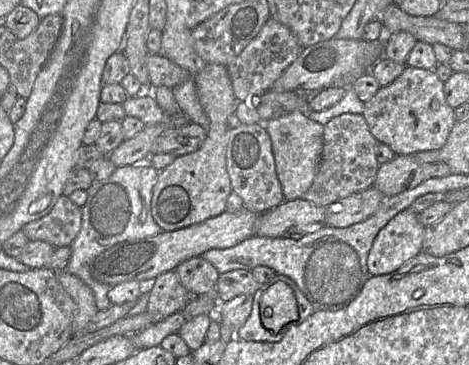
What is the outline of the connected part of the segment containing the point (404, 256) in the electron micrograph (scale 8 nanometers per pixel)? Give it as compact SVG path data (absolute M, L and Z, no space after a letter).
M405 209L394 216L378 233L370 249L367 266L372 276L389 274L422 252L425 227L419 222L418 214Z

